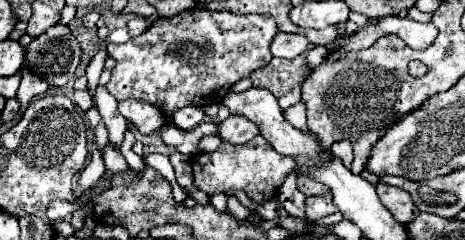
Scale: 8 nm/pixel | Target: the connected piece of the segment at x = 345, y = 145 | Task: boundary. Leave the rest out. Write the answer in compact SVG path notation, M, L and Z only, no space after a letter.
M348 140L336 142L336 144L332 146L332 156L334 156L334 158L340 158L342 164L350 169L352 164L352 144L350 144Z

